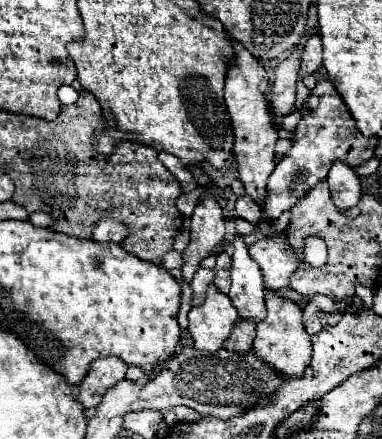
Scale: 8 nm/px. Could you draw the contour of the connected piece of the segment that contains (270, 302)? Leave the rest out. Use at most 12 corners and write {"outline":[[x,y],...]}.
{"outline":[[265,290],[253,352],[283,378],[301,378],[311,342],[301,308]]}

